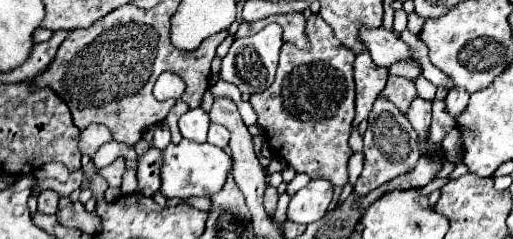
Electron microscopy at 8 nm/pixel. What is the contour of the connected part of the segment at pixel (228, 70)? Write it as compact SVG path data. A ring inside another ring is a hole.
M267 25L259 33L243 39L235 39L229 53L223 57L221 63L221 79L229 81L239 87L241 93L253 95L253 93L263 93L275 79L277 63L279 63L279 49L281 49L281 27L279 25Z

